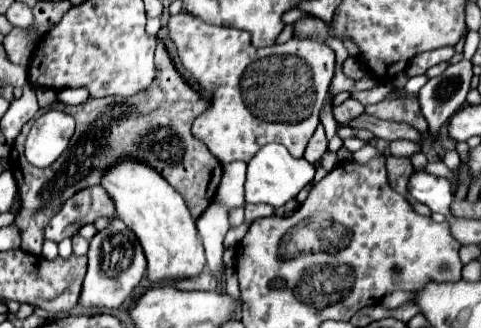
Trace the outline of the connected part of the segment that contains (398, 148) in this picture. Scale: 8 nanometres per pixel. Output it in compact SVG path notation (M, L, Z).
M397 139L397 141L391 143L391 155L397 155L397 157L411 157L417 151L419 151L419 143L417 141Z

